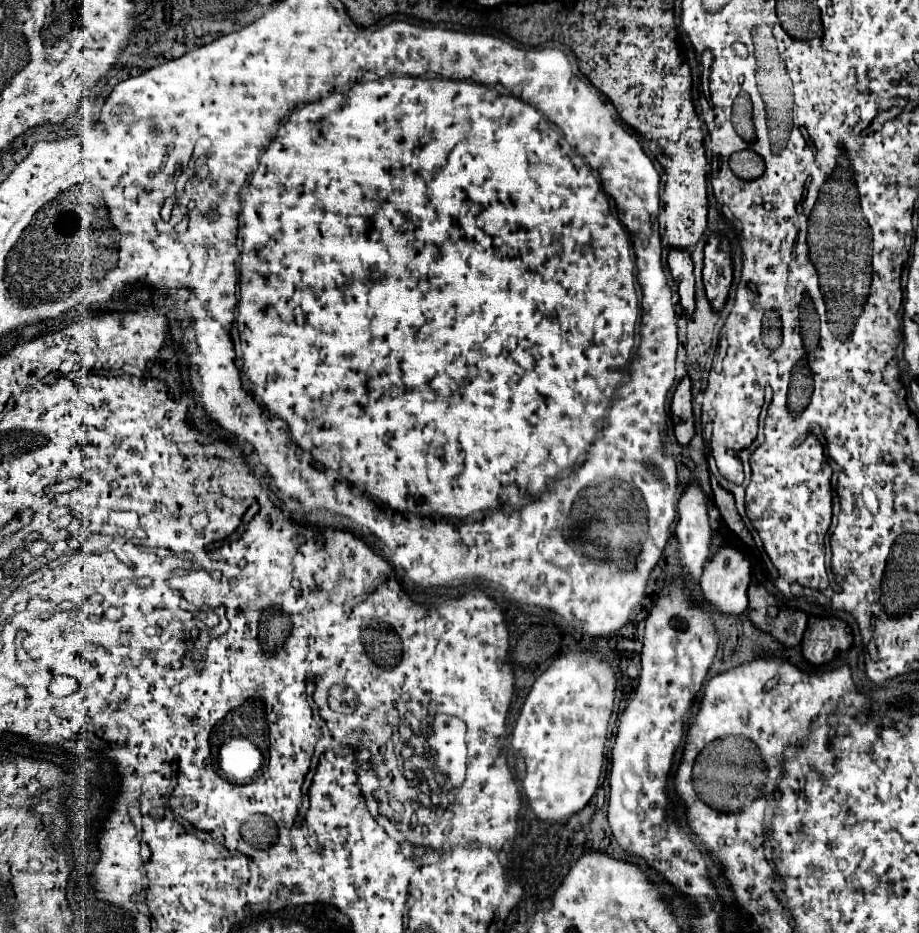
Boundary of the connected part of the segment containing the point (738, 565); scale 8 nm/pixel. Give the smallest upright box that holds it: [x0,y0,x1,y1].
[700,548,750,616]

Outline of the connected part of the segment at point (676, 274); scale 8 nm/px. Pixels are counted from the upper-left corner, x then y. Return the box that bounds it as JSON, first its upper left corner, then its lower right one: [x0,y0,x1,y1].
[668,250,694,318]

